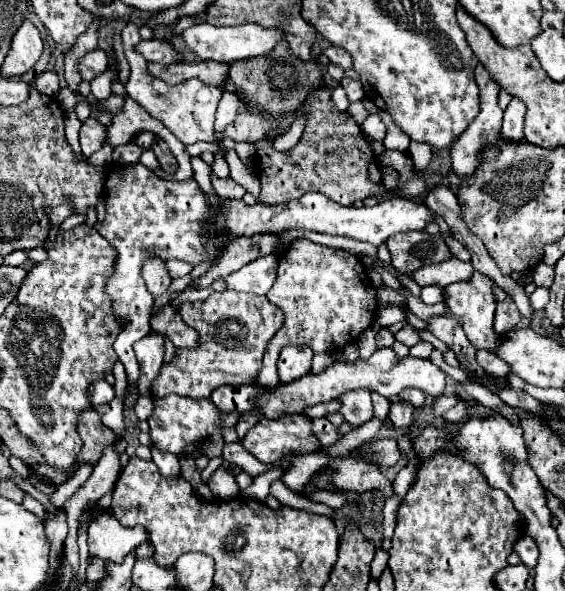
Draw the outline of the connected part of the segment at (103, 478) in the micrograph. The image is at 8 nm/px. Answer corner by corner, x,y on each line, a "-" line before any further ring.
109,447
109,451
105,451
105,455
101,457
101,463
97,463
91,477
85,481
85,485
65,503
65,509
69,515
69,535
65,539
65,555
69,563
73,565
73,573
77,573
77,567
79,567
77,517
81,515
81,511
85,509
89,501
101,499
113,487
113,483
117,481
117,475
119,475
119,457
113,451
113,447

